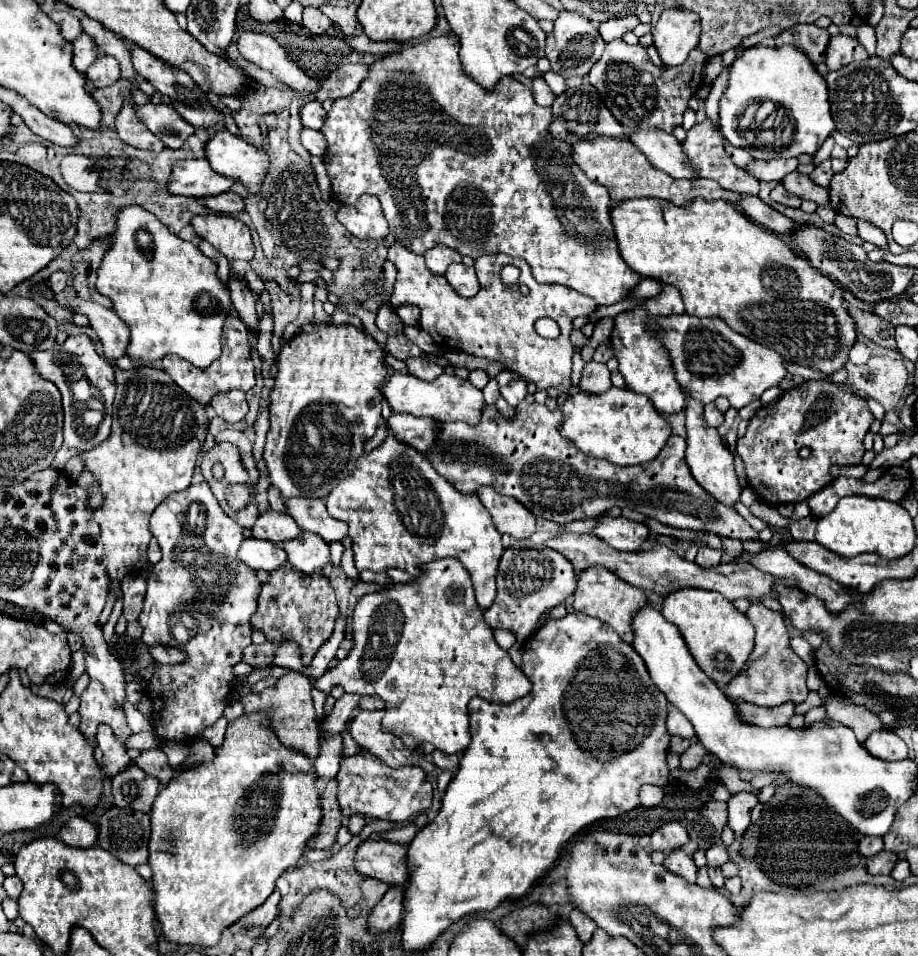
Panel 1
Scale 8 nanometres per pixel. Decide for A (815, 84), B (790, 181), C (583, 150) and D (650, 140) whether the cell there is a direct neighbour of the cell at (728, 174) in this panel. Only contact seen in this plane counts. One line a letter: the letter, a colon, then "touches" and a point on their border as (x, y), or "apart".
A: touches (721, 131)
B: apart
C: touches (718, 184)
D: touches (688, 160)

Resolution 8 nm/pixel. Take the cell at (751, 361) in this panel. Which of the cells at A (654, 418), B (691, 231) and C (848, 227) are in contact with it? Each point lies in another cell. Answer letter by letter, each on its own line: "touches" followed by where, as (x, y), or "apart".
A: apart
B: touches (739, 332)
C: apart

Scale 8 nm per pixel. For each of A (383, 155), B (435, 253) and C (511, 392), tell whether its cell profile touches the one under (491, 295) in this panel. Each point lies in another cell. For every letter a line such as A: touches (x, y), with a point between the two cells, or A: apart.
A: touches (534, 276)
B: touches (429, 269)
C: touches (518, 375)

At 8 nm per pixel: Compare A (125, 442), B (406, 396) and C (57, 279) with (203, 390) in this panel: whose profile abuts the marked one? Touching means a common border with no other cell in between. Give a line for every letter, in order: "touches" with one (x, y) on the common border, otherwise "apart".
A: touches (180, 386)
B: apart
C: apart

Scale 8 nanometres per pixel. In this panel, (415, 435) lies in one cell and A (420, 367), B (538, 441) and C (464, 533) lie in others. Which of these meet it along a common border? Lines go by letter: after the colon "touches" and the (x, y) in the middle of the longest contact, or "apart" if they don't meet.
A: apart
B: touches (437, 439)
C: touches (407, 443)

